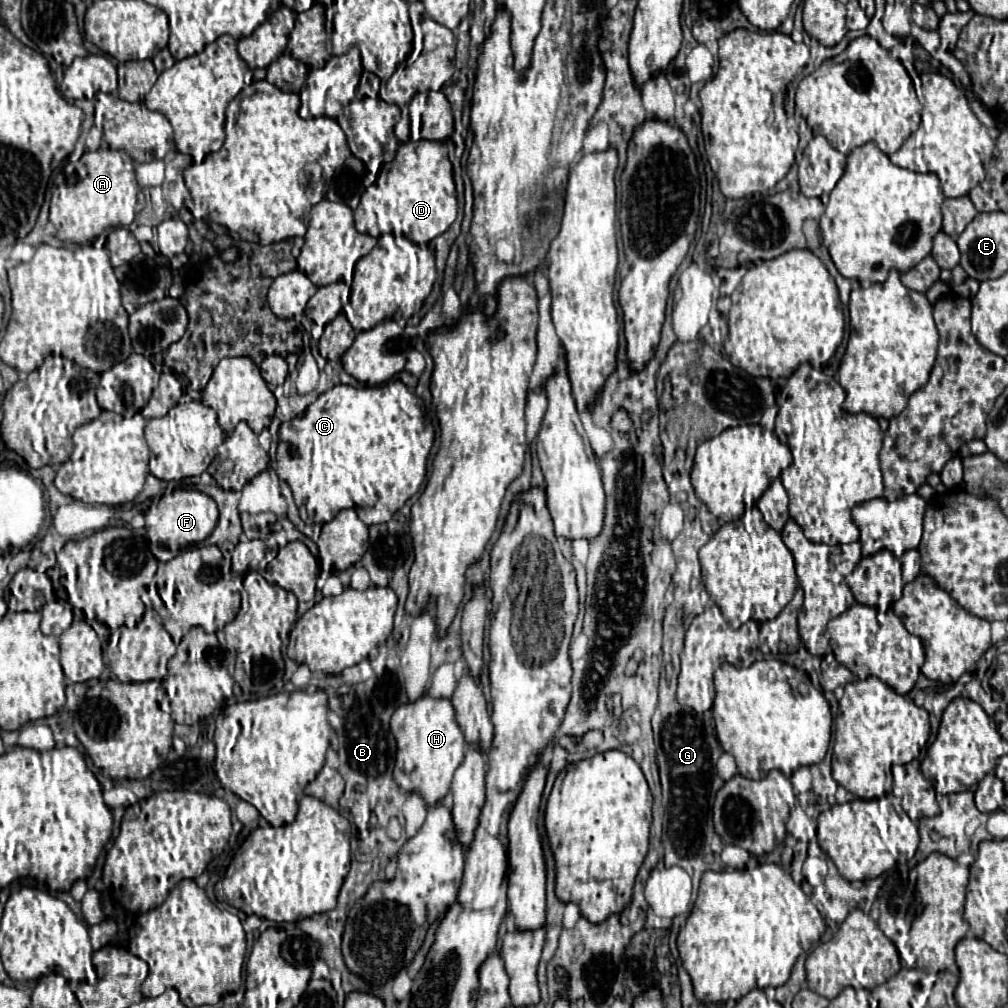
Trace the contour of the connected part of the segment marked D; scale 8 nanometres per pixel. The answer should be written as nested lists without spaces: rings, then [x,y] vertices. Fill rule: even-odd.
[[[425,139],[405,142],[399,150],[397,148],[395,160],[393,158],[393,162],[387,163],[391,164],[381,164],[379,170],[367,168],[369,174],[363,181],[366,189],[354,210],[355,228],[374,238],[385,233],[402,233],[407,238],[395,236],[399,248],[405,248],[405,242],[415,242],[419,246],[429,244],[433,238],[443,234],[457,216],[453,168],[443,142]]]

